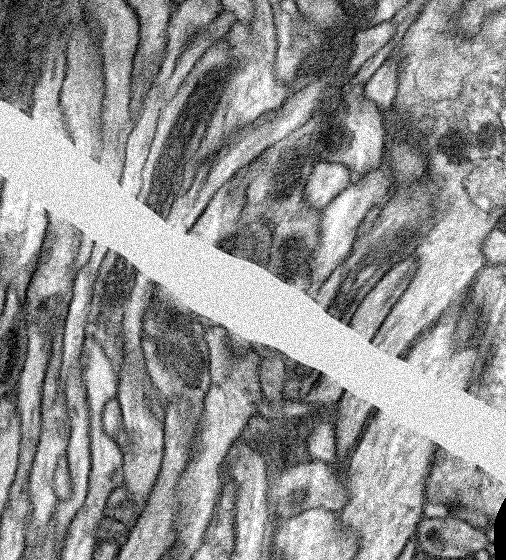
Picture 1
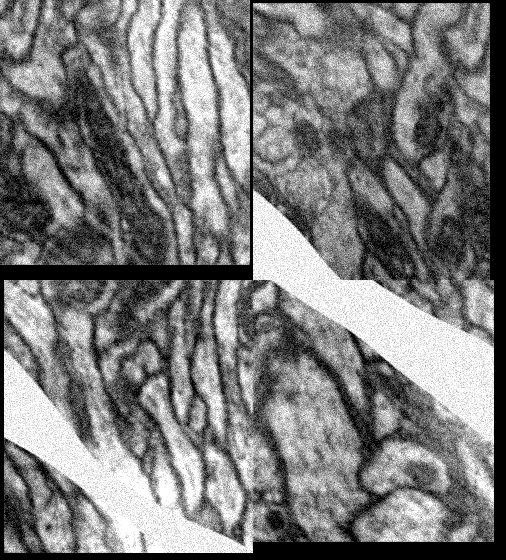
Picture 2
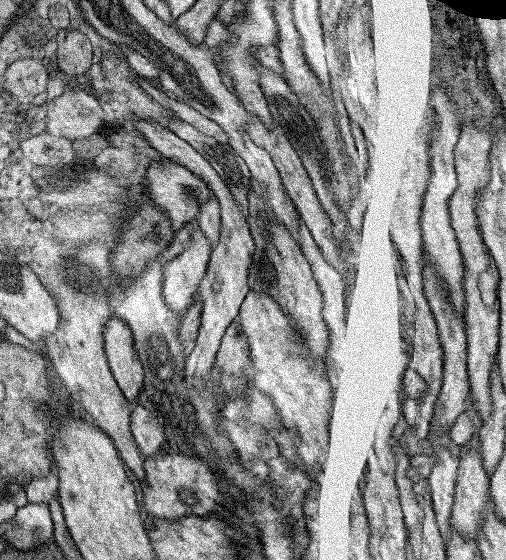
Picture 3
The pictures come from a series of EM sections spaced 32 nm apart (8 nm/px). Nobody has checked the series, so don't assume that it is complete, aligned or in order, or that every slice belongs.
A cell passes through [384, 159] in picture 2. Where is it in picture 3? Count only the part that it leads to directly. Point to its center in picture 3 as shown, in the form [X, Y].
[187, 270]

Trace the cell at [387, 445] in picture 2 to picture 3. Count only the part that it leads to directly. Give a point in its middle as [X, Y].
[174, 486]

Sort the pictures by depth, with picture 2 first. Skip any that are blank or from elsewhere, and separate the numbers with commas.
2, 1, 3

